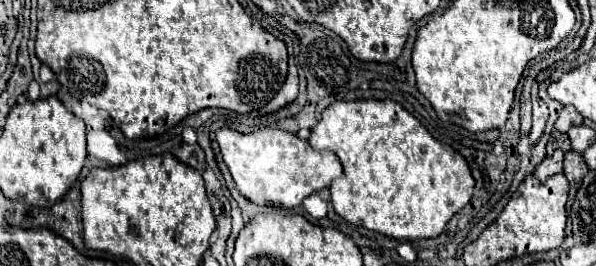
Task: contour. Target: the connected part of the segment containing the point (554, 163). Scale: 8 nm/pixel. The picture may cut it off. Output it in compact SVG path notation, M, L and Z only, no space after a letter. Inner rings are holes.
M557 149L557 151L553 153L553 157L545 157L545 159L543 159L543 163L533 171L533 175L535 175L539 181L545 181L547 177L561 173L561 171L563 171L563 155L565 155L565 153L563 153L561 149Z

